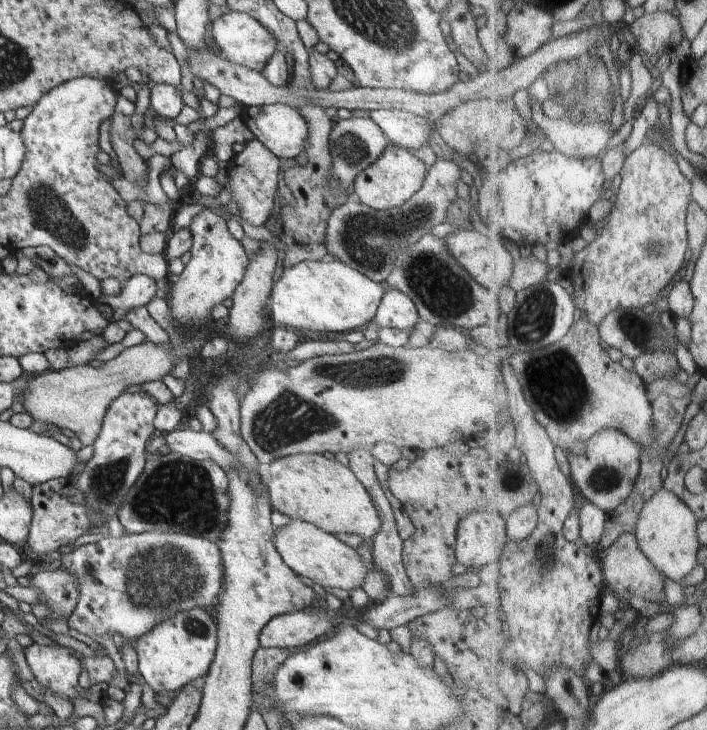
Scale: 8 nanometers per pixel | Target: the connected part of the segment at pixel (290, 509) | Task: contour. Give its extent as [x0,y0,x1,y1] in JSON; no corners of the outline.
[263,453,381,540]

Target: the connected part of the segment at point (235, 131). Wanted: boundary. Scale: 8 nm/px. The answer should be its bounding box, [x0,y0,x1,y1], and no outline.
[210,117,255,162]

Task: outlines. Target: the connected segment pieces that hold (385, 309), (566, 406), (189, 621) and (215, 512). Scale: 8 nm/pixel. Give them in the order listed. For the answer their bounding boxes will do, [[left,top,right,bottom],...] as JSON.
[[371,289,419,331],[497,320,657,454],[134,607,217,692],[117,451,227,542]]

